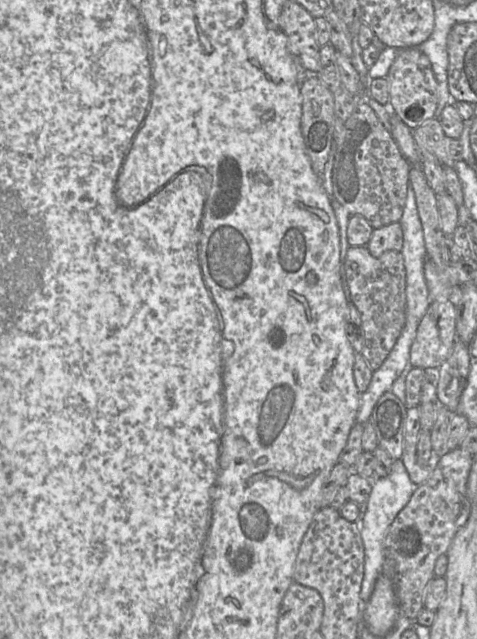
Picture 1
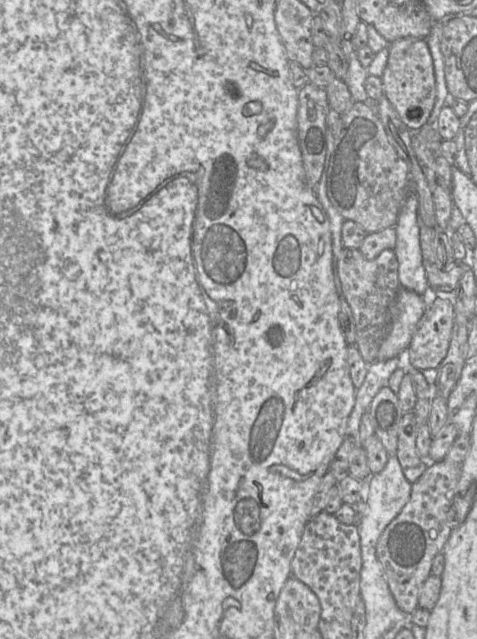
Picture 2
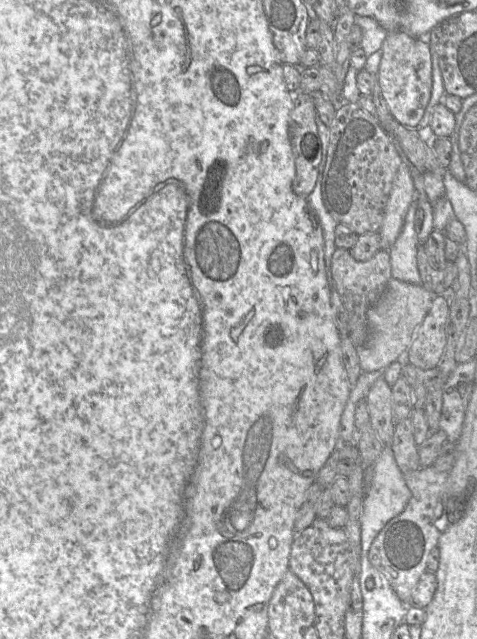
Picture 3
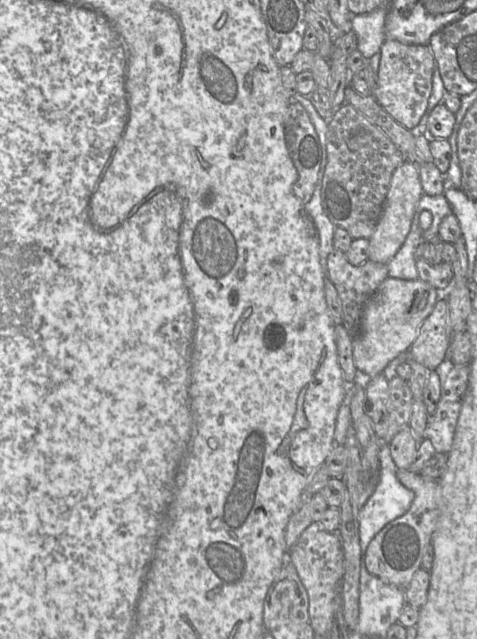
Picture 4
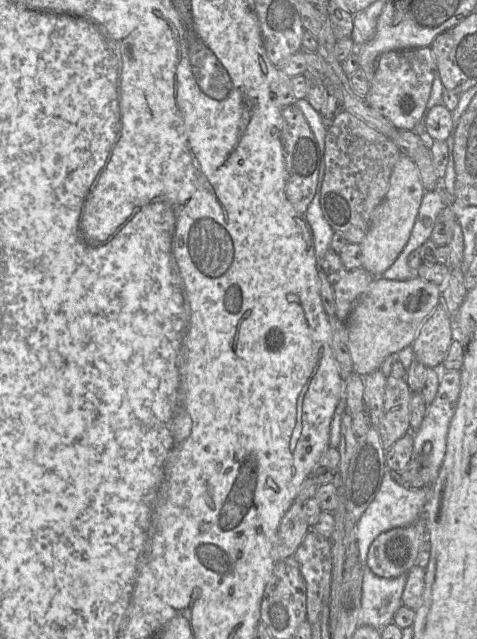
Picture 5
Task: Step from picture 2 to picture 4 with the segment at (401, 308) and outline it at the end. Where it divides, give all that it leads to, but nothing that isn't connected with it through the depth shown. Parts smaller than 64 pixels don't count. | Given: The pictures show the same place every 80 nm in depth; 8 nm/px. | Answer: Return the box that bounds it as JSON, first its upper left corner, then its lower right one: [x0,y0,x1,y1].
[353,277,441,377]

